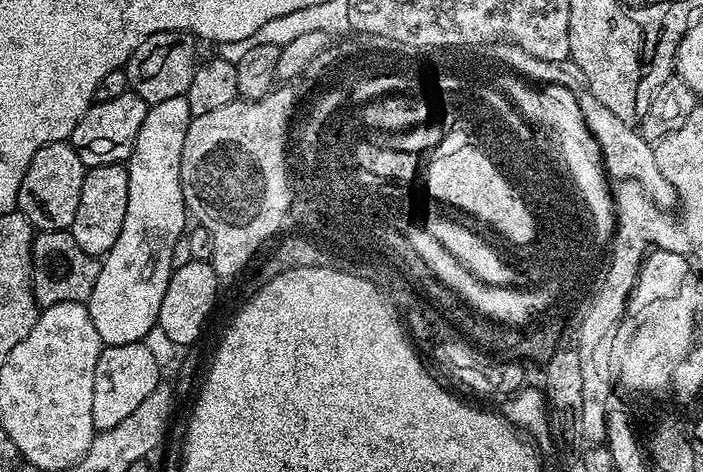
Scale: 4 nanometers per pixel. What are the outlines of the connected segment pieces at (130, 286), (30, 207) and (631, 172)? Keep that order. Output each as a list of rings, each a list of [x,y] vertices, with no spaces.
[[[179,96],[178,98],[166,98],[166,102],[158,102],[151,105],[146,114],[146,122],[142,122],[142,130],[138,130],[138,142],[134,142],[134,150],[132,157],[126,161],[128,169],[128,201],[126,202],[126,222],[122,222],[122,234],[118,234],[118,242],[114,242],[114,246],[109,250],[108,255],[100,260],[100,273],[98,274],[98,282],[94,282],[94,290],[90,294],[90,298],[86,301],[88,313],[94,322],[94,330],[98,330],[101,345],[122,346],[123,344],[138,344],[143,341],[144,335],[152,328],[157,327],[156,319],[158,318],[158,310],[162,306],[162,294],[166,294],[166,286],[172,277],[174,261],[176,256],[176,247],[181,247],[182,237],[186,232],[186,225],[190,220],[188,207],[184,205],[184,195],[182,194],[182,186],[180,185],[180,163],[182,162],[182,142],[186,142],[186,130],[190,126],[193,115],[188,105],[187,96]]]
[[[59,140],[53,144],[42,146],[34,158],[30,158],[30,166],[22,178],[22,186],[18,186],[16,208],[31,222],[33,229],[42,232],[62,232],[71,229],[74,214],[78,214],[78,202],[82,198],[82,182],[86,169],[82,158],[73,150],[71,143]]]
[[[571,67],[560,72],[560,76],[564,76],[562,86],[566,86],[572,92],[580,92],[578,106],[581,107],[581,117],[590,134],[597,140],[604,171],[607,172],[607,175],[616,182],[632,180],[635,184],[640,185],[641,190],[661,208],[675,209],[678,204],[676,191],[674,186],[670,186],[670,182],[666,182],[662,170],[658,170],[655,147],[645,136],[640,135],[632,124],[622,122],[622,118],[618,118],[618,114],[613,114],[606,106],[602,106],[602,102],[598,102],[598,98],[594,98],[591,90],[585,90],[584,84],[580,84],[580,80],[576,80],[576,75],[572,72]]]

